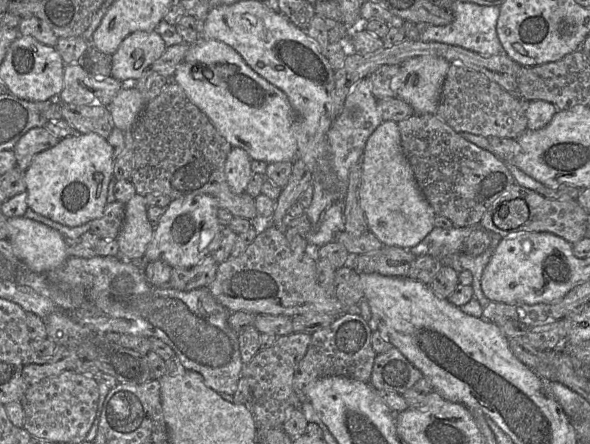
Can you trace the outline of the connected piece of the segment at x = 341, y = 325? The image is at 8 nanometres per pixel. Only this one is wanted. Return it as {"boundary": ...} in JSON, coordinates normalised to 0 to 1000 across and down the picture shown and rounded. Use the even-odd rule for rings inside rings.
{"boundary":[[[581,705],[566,725],[527,752],[527,768],[515,806],[508,813],[497,854],[497,878],[505,901],[524,905],[520,878],[525,865],[539,854],[558,847],[580,847],[625,863],[639,795],[631,782],[631,743],[625,730],[608,707]]]}

